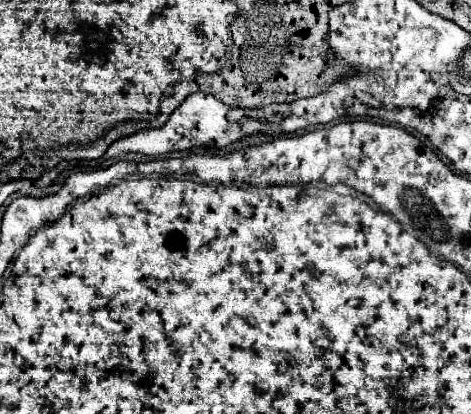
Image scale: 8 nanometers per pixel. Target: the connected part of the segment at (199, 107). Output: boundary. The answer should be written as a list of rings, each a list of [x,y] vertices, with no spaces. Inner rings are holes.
[[[201,92],[189,94],[185,98],[185,102],[171,114],[171,118],[165,122],[165,126],[161,126],[157,130],[141,130],[131,136],[119,138],[109,146],[107,154],[109,154],[109,158],[113,158],[121,152],[139,152],[139,154],[147,154],[147,156],[157,156],[157,154],[165,154],[171,150],[187,150],[187,148],[195,148],[195,146],[223,148],[247,134],[257,134],[257,132],[269,130],[269,126],[267,126],[269,122],[261,122],[253,116],[245,116],[239,122],[231,122],[227,116],[229,110],[231,110],[229,106],[225,106],[211,94],[201,94]]]

